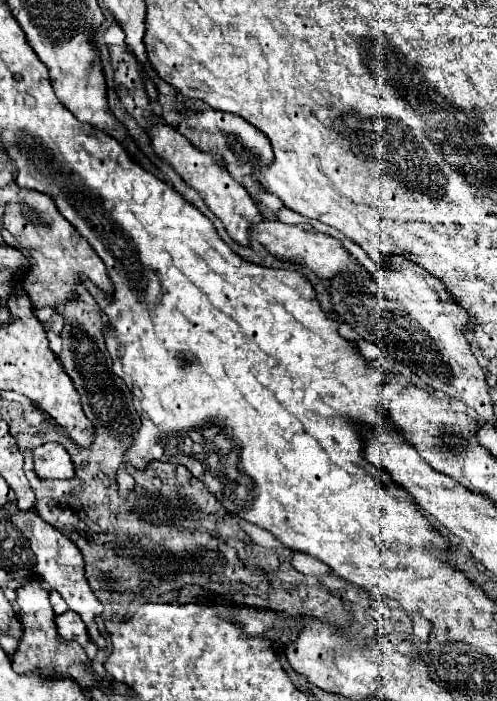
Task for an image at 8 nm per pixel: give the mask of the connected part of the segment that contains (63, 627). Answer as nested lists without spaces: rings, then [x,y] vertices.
[[[65,611],[63,615],[57,615],[55,623],[57,623],[57,631],[65,639],[77,641],[81,647],[87,647],[91,643],[87,627],[85,627],[85,623],[81,621],[81,617],[75,611]]]

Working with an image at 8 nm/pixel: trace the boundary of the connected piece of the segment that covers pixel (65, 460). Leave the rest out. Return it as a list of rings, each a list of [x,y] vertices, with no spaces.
[[[45,443],[41,447],[33,449],[35,457],[35,471],[43,479],[73,479],[75,477],[75,465],[59,443]]]

